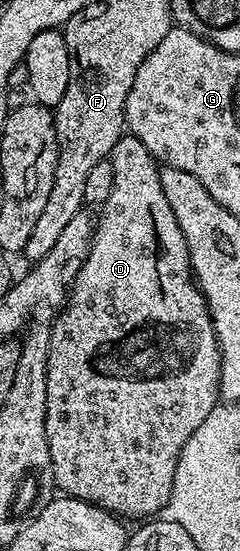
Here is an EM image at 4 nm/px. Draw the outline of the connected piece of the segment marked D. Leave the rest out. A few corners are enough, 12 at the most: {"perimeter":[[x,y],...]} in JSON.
{"perimeter":[[125,133],[52,320],[53,486],[168,508],[221,354]]}

